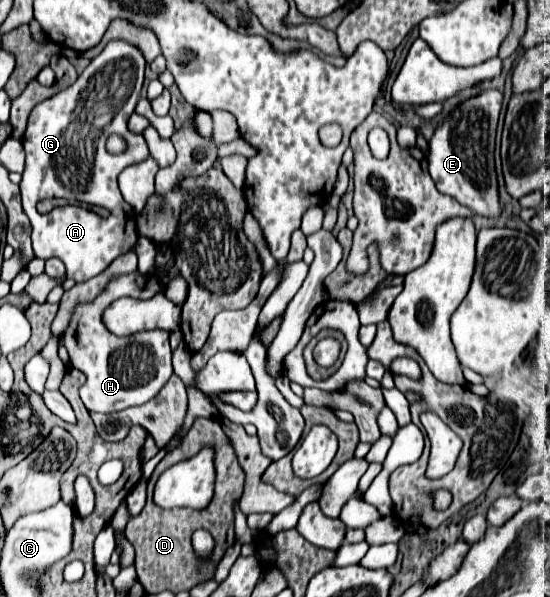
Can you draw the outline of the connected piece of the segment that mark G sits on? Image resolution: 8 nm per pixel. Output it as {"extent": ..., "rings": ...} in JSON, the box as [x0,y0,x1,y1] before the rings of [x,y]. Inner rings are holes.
{"extent":[21,41,149,221],"rings":[[[111,41],[73,85],[35,105],[23,135],[27,165],[21,179],[21,195],[23,209],[29,209],[29,217],[37,217],[37,221],[43,217],[37,213],[37,205],[29,205],[29,201],[59,197],[87,205],[101,205],[109,211],[123,199],[117,187],[117,175],[125,167],[149,157],[145,139],[127,129],[127,119],[139,101],[143,71],[145,59],[137,47],[125,41]],[[113,133],[119,133],[125,139],[127,147],[123,153],[113,155],[107,151],[105,143]]]}

